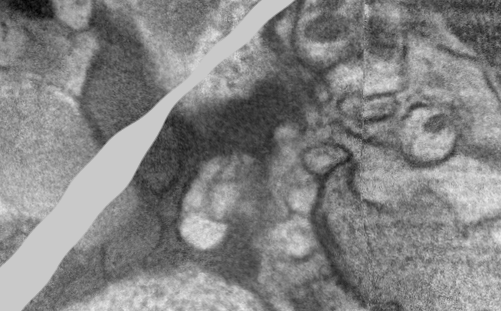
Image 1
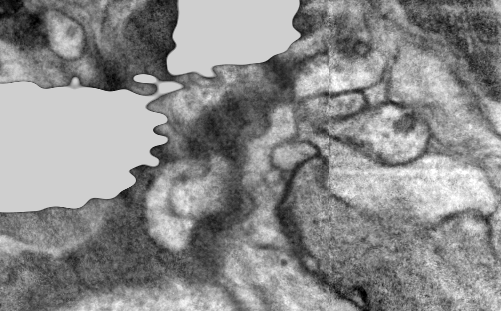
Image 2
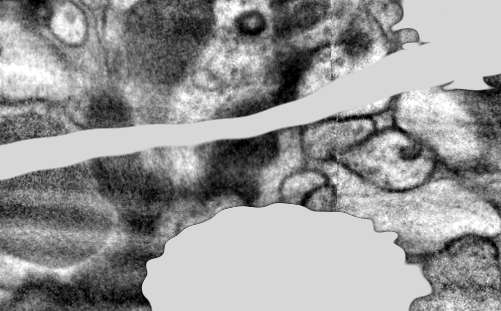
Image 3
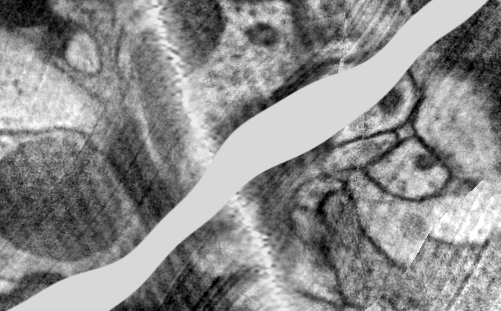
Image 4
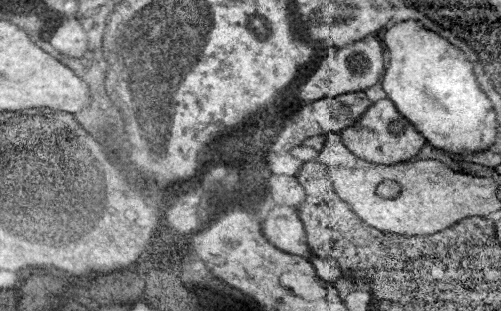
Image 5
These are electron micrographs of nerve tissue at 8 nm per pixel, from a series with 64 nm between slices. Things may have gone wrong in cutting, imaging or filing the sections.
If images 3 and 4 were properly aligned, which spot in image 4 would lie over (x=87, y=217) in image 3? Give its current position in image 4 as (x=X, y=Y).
(x=93, y=209)

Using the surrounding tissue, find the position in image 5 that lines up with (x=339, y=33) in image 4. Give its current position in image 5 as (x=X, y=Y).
(x=324, y=19)

